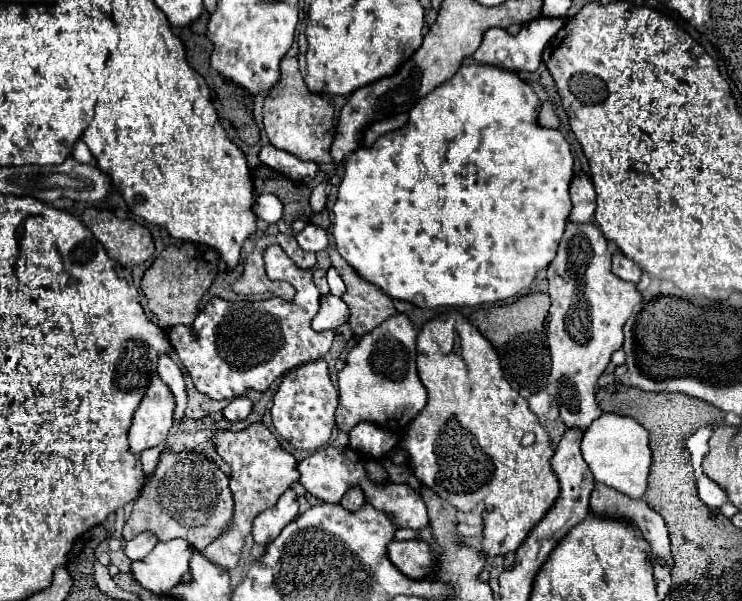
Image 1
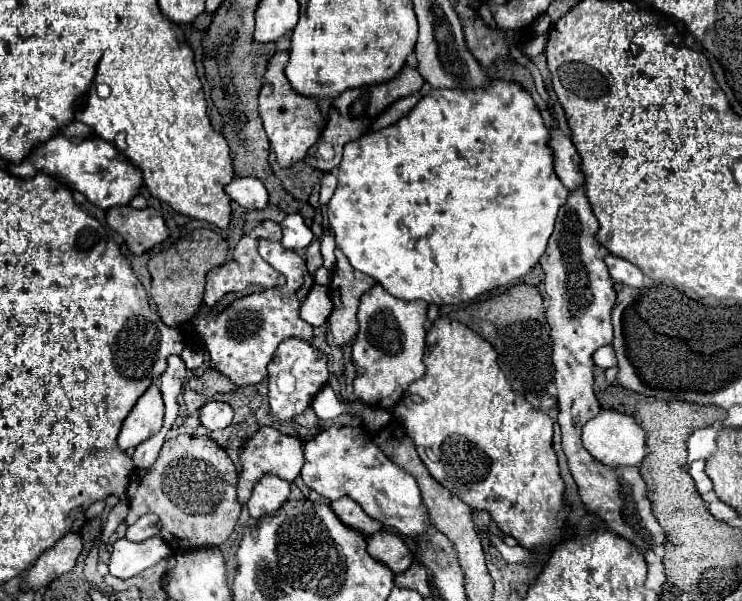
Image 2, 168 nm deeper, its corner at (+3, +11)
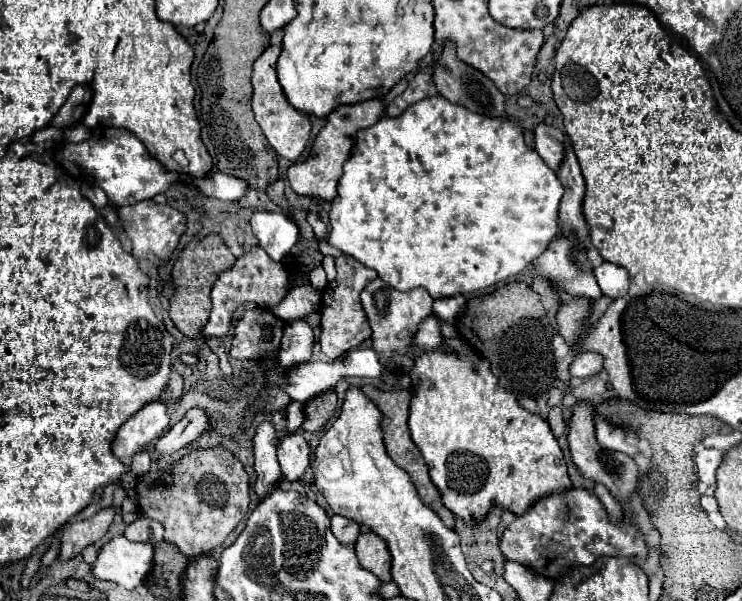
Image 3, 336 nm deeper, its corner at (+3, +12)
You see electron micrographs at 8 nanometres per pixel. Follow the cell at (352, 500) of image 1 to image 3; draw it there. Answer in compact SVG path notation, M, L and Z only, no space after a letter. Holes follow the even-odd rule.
M335 514L331 518L331 532L335 534L335 538L339 542L345 542L345 544L355 544L357 536L359 536L359 524L355 524L355 520L347 520L339 514Z

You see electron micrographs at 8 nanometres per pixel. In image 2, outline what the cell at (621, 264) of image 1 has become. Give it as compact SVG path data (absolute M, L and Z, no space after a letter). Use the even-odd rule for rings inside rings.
M611 253L605 255L605 263L607 263L609 275L615 283L623 283L627 287L641 287L643 285L643 273L633 263L619 259Z

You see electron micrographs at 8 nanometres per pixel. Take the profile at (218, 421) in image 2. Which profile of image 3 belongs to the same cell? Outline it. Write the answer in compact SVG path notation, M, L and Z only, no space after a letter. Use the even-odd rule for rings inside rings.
M191 408L185 418L181 422L177 422L171 430L167 430L167 434L163 434L157 444L155 444L155 454L161 456L169 456L175 454L177 450L181 450L183 446L191 444L193 440L197 440L201 434L205 434L209 430L209 416L205 410L201 408Z

